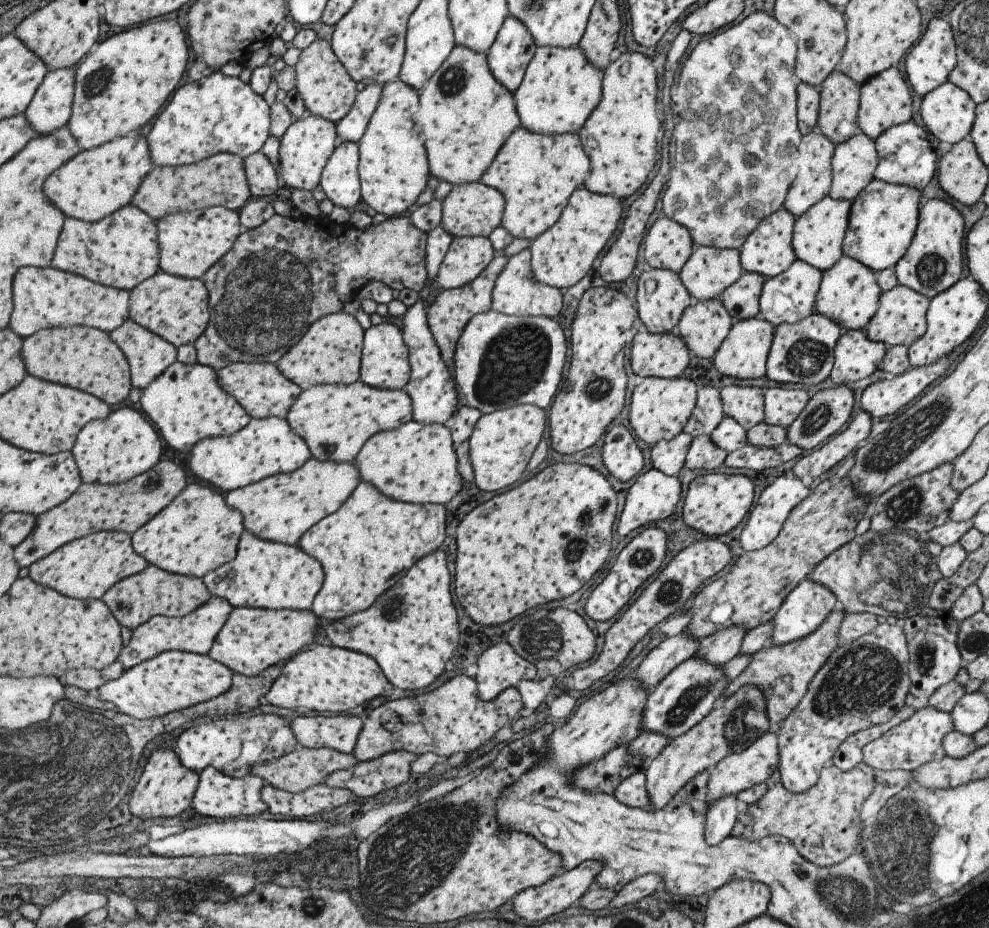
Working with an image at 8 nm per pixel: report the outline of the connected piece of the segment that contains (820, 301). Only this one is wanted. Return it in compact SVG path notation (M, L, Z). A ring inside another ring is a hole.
M843 255L831 269L821 272L821 285L815 300L814 312L832 319L843 332L864 330L876 314L882 289L873 270L856 259Z

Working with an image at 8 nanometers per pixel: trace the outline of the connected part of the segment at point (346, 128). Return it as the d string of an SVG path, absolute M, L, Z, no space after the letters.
M384 84L366 85L364 90L356 95L348 114L336 123L339 141L359 142L378 108L383 86Z

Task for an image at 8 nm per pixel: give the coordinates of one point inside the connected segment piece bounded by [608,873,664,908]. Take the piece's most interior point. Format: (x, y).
(632, 892)

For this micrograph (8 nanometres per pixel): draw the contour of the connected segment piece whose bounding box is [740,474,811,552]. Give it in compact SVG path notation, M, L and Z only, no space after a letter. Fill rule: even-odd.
M782 475L775 478L763 491L756 506L752 507L750 518L742 530L740 544L746 552L760 550L768 546L780 532L783 524L786 522L791 510L799 502L802 502L811 493L810 488L804 486L801 479L793 475Z

